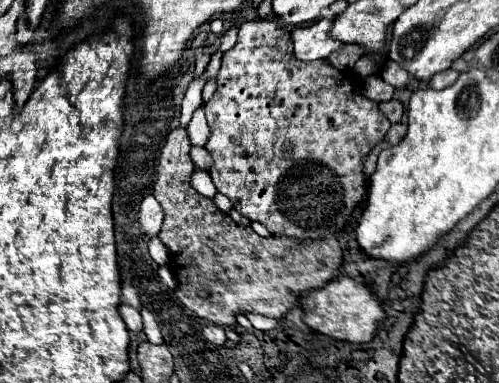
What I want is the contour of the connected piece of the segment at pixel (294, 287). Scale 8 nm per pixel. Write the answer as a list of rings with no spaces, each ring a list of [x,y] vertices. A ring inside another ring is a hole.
[[[178,126],[176,130],[170,132],[160,154],[158,180],[154,186],[154,198],[164,208],[164,224],[160,230],[160,240],[168,246],[172,260],[176,260],[174,262],[176,266],[172,268],[176,272],[190,270],[190,268],[196,272],[196,276],[176,276],[180,284],[176,288],[176,298],[196,316],[202,316],[218,326],[234,326],[236,314],[248,314],[248,312],[284,318],[286,312],[298,302],[300,294],[312,288],[318,288],[318,284],[322,284],[324,280],[334,278],[334,274],[342,264],[342,250],[338,240],[334,236],[324,236],[324,238],[318,238],[318,244],[316,242],[302,244],[282,234],[262,238],[250,226],[236,224],[228,214],[220,212],[210,198],[198,194],[190,186],[190,176],[196,170],[188,154],[190,146],[192,144],[184,126]]]

